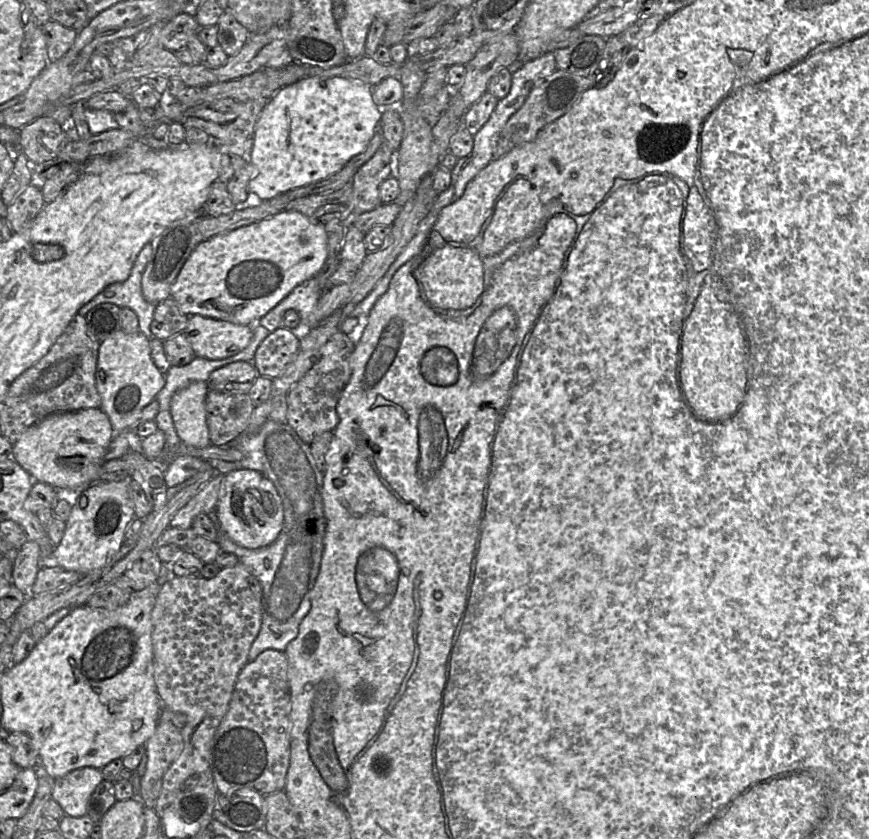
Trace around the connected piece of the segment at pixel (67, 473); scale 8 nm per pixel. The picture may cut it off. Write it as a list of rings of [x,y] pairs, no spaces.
[[[86,408],[73,412],[54,412],[28,427],[13,444],[12,458],[27,471],[35,482],[53,486],[57,490],[84,491],[100,481],[100,469],[114,437],[107,414],[101,408]]]

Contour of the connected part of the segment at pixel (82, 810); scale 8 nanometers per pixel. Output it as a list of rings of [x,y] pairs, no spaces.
[[[82,767],[55,780],[51,799],[56,801],[66,816],[82,817],[87,813],[90,797],[102,782],[100,769]]]

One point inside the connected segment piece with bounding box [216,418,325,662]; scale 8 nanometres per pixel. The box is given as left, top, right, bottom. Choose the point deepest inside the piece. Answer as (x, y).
(287, 569)

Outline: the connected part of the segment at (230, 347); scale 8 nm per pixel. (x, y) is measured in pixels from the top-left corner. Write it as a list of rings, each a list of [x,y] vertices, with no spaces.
[[[192,315],[183,332],[195,356],[219,360],[233,356],[248,346],[253,336],[253,325]]]

